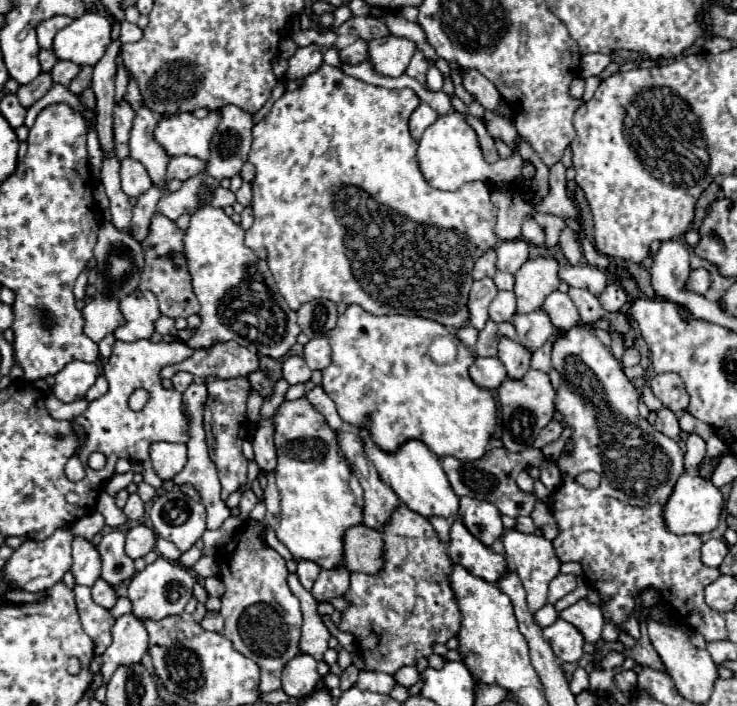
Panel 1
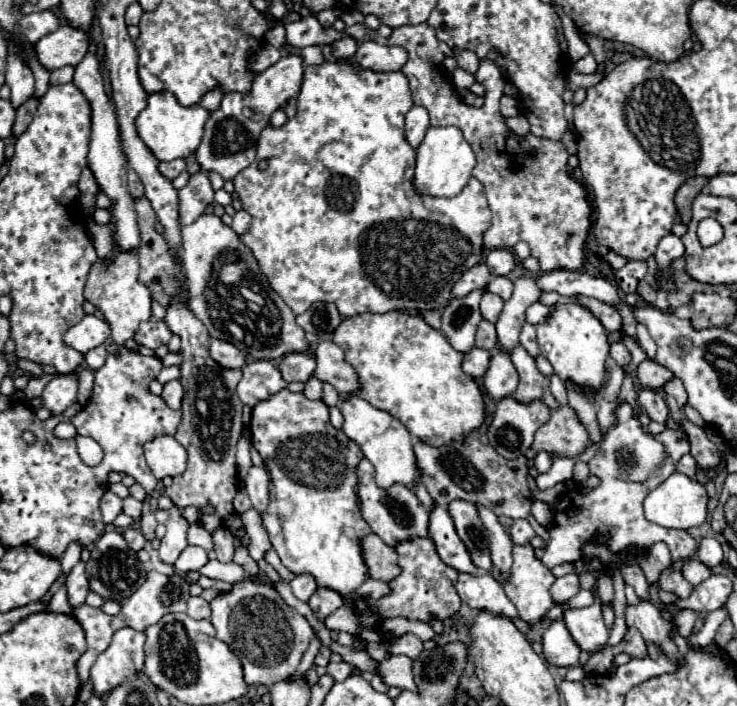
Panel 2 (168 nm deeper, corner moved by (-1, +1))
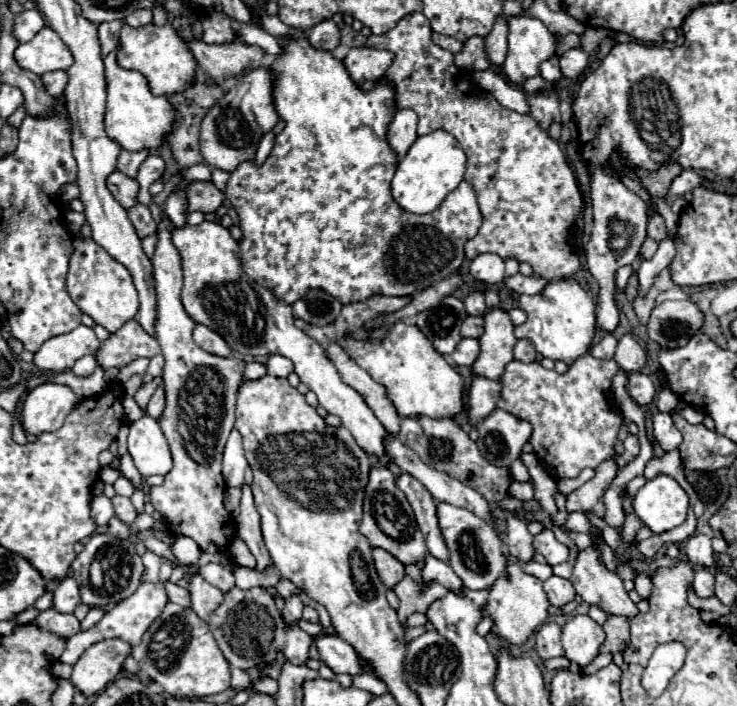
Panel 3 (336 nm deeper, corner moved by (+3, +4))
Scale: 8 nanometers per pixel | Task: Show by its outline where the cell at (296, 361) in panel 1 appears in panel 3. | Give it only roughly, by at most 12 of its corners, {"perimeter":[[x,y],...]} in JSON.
{"perimeter":[[268,356],[270,376],[286,378],[294,370],[288,358]]}

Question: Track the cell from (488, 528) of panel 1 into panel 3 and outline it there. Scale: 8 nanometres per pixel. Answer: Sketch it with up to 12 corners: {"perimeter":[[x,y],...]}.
{"perimeter":[[438,502],[448,566],[470,590],[506,574],[500,532]]}

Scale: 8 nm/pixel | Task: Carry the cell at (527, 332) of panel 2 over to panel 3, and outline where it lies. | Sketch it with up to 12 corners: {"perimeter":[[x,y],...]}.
{"perimeter":[[526,340],[514,346],[514,358],[520,362],[534,362],[536,350]]}

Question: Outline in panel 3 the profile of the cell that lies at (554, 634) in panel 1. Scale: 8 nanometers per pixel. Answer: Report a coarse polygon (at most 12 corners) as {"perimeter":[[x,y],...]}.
{"perimeter":[[546,622],[536,632],[542,660],[562,656],[562,630]]}

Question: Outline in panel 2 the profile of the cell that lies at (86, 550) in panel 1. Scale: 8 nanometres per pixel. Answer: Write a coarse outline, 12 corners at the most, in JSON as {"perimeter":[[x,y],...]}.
{"perimeter":[[84,561],[68,575],[66,589],[70,605],[82,605],[88,595]]}

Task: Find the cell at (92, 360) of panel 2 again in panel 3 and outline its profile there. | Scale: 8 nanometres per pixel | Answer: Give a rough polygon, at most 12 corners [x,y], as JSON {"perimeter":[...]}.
{"perimeter":[[84,356],[72,366],[72,372],[82,378],[96,370],[94,356]]}

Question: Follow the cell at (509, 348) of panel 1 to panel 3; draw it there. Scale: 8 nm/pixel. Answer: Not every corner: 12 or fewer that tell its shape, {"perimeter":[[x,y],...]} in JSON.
{"perimeter":[[474,378],[466,408],[468,424],[496,408],[500,382]]}

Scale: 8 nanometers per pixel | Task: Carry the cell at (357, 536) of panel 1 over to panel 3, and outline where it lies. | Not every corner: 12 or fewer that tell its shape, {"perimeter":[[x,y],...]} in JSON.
{"perimeter":[[374,550],[376,572],[386,588],[406,574],[386,550]]}

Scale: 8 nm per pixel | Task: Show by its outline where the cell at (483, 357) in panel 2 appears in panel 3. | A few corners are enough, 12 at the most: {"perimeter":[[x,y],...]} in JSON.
{"perimeter":[[462,338],[450,358],[458,366],[472,366],[478,342]]}

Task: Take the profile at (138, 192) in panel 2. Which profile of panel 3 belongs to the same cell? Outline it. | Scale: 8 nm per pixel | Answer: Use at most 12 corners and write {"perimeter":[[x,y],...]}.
{"perimeter":[[122,150],[118,166],[134,178],[138,166],[146,160],[148,150]]}

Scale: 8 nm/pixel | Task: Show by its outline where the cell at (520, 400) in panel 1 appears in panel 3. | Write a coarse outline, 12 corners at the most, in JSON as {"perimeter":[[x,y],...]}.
{"perimeter":[[500,408],[478,426],[478,450],[508,468],[532,426]]}

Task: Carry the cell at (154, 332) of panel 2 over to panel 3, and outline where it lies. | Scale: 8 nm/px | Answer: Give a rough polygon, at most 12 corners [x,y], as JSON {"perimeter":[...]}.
{"perimeter":[[134,320],[112,332],[98,352],[104,370],[160,354]]}

